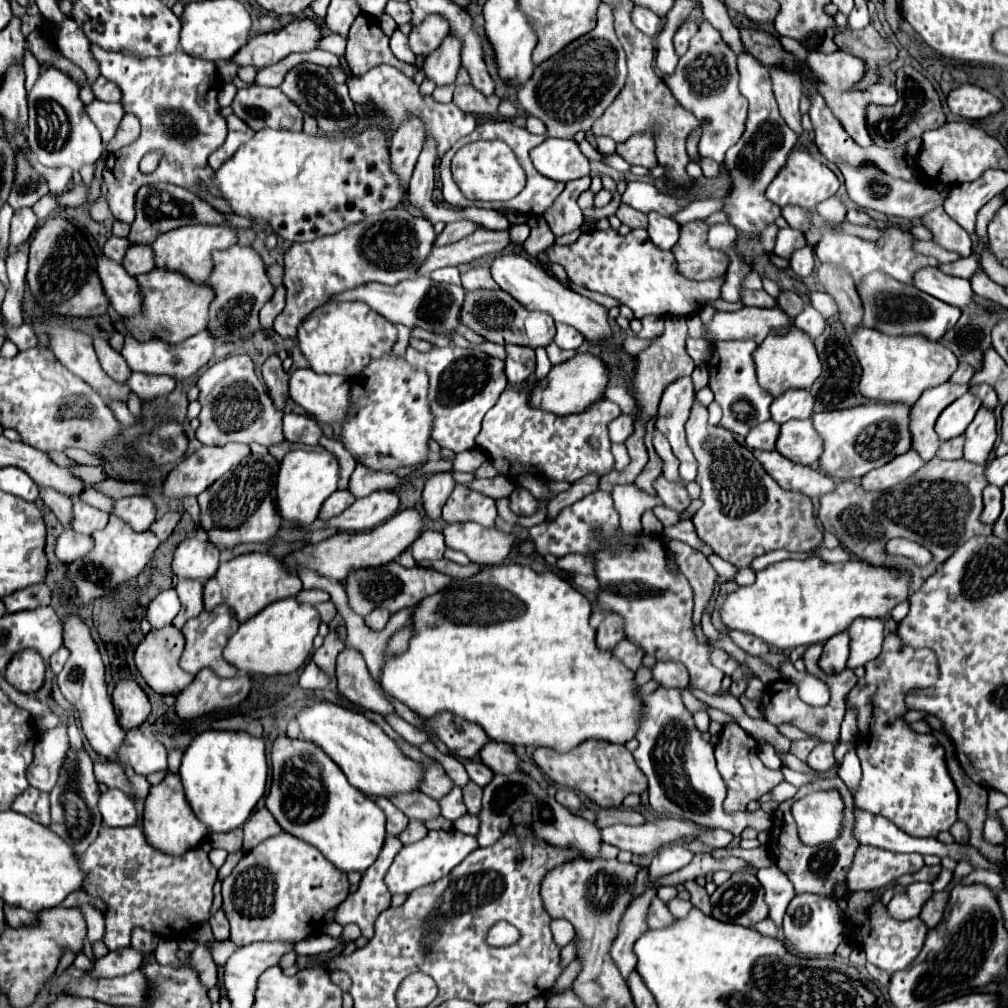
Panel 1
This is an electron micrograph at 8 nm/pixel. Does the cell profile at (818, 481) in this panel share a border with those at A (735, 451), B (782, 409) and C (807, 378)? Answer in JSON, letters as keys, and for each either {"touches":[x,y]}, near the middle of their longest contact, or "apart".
{"A":{"touches":[777,481]},"B":"apart","C":"apart"}

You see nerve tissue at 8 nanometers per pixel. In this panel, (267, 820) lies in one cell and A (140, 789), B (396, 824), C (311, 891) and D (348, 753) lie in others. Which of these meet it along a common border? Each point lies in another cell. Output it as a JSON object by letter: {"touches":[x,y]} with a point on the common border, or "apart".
{"A":"apart","B":"apart","C":{"touches":[262,841]},"D":"apart"}

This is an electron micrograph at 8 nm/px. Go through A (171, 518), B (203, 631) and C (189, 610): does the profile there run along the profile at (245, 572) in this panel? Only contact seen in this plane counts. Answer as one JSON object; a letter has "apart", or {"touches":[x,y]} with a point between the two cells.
{"A":"apart","B":{"touches":[229,607]},"C":{"touches":[201,597]}}

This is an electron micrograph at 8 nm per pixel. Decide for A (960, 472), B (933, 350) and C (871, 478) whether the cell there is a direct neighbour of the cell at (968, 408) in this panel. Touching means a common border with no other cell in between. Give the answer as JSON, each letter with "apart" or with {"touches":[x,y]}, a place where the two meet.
{"A":"apart","B":"apart","C":"apart"}

